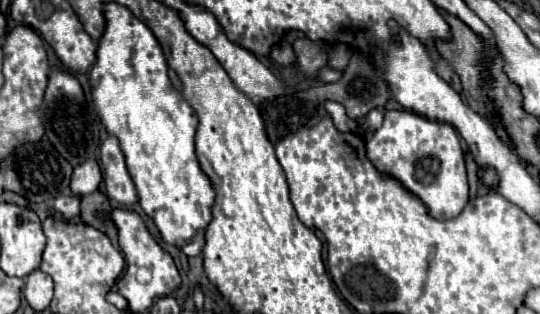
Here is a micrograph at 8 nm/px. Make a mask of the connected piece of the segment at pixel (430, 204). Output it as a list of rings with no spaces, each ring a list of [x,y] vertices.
[[[387,111],[383,127],[367,141],[367,157],[377,169],[393,175],[415,193],[435,219],[457,217],[469,201],[461,141],[447,123],[429,121],[411,111]]]

